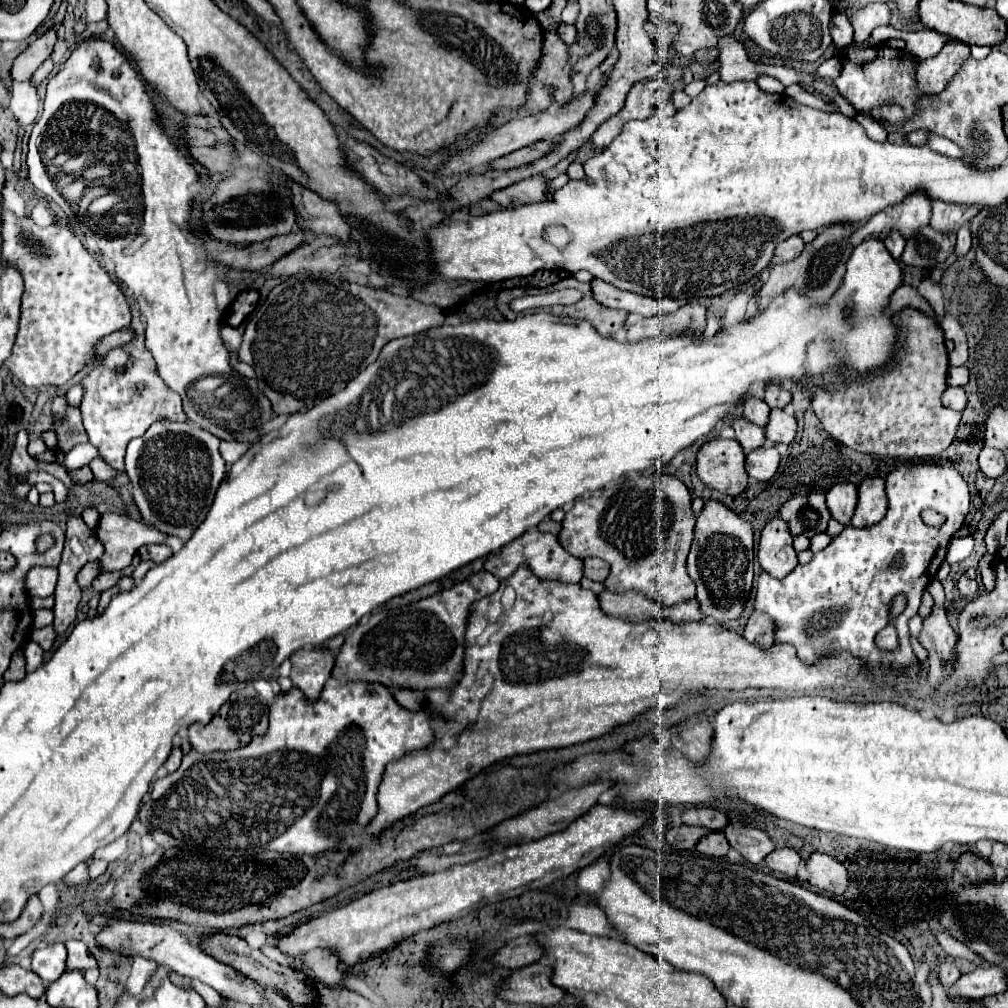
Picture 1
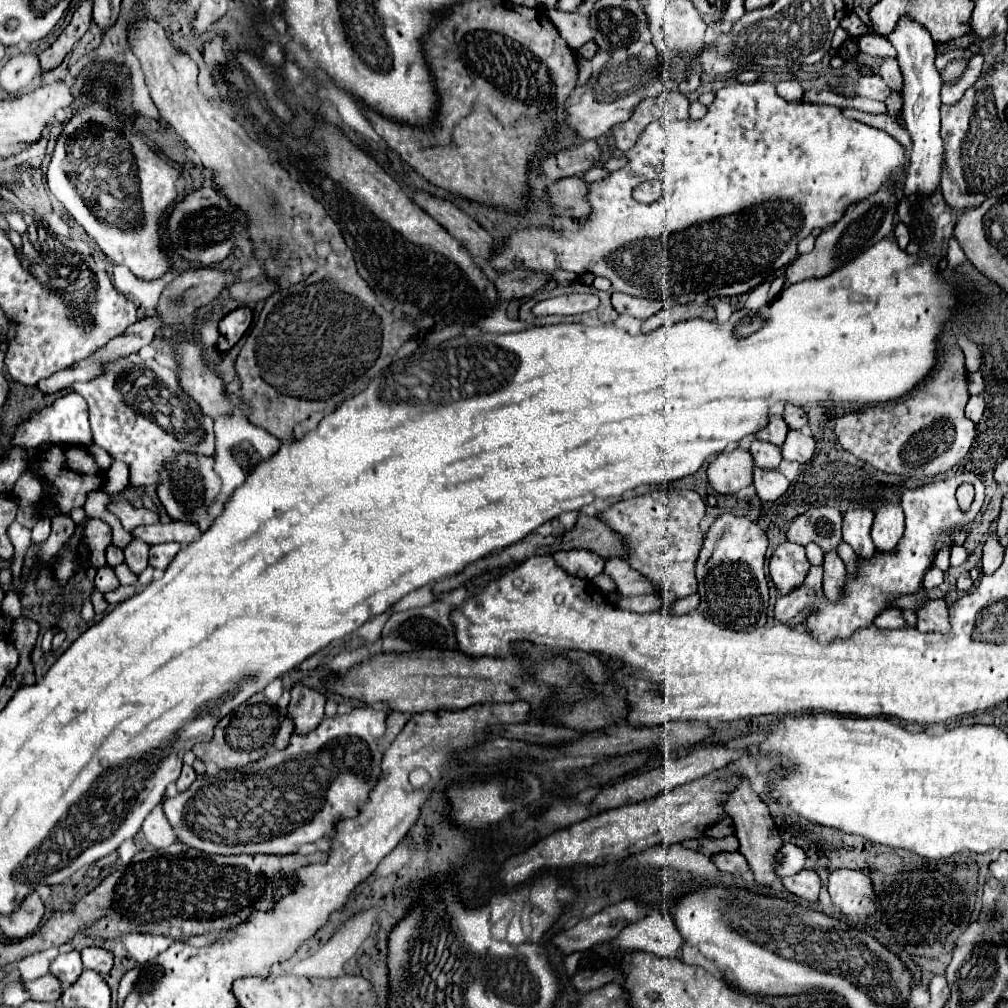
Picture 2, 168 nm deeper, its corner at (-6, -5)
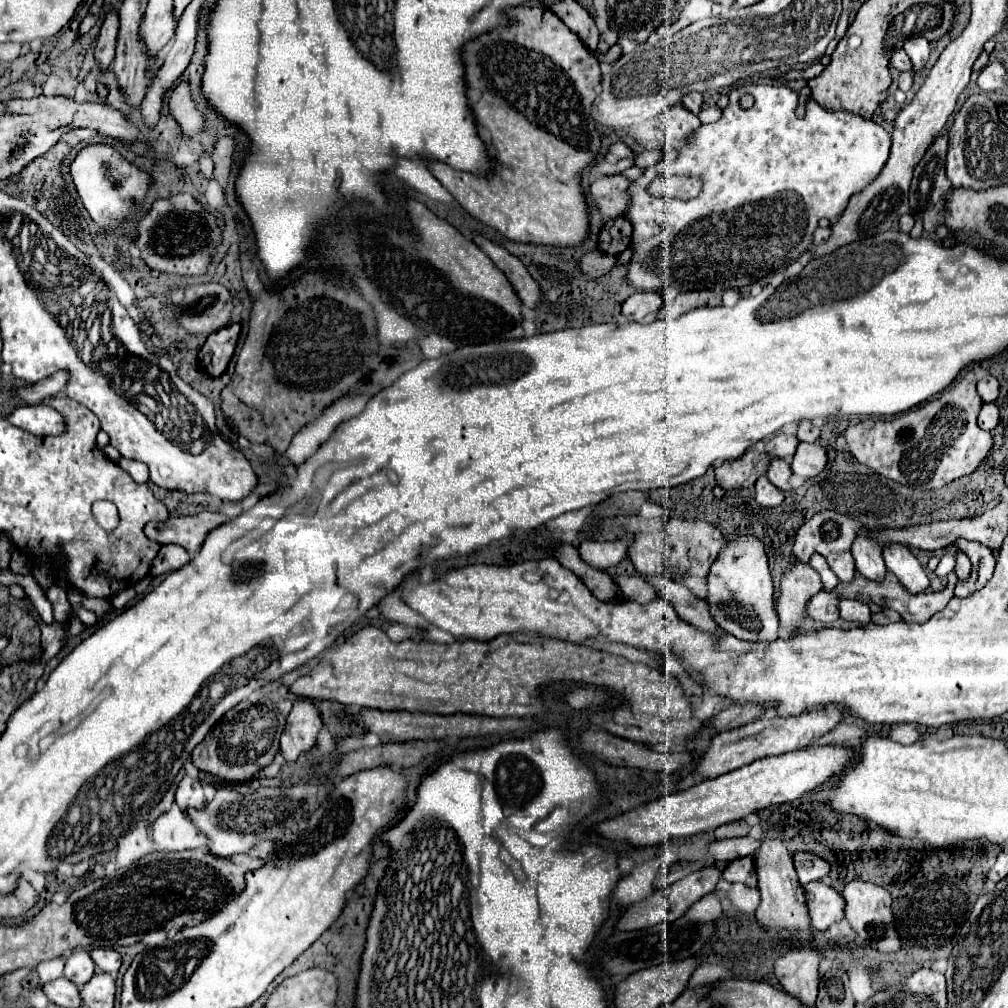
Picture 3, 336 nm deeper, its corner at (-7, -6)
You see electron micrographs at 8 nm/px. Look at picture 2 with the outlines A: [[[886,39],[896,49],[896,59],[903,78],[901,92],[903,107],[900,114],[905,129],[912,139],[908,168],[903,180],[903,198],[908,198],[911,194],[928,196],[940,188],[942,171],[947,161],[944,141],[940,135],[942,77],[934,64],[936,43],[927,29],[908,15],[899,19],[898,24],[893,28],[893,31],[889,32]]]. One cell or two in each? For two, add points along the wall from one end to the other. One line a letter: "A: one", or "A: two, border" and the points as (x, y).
A: one

